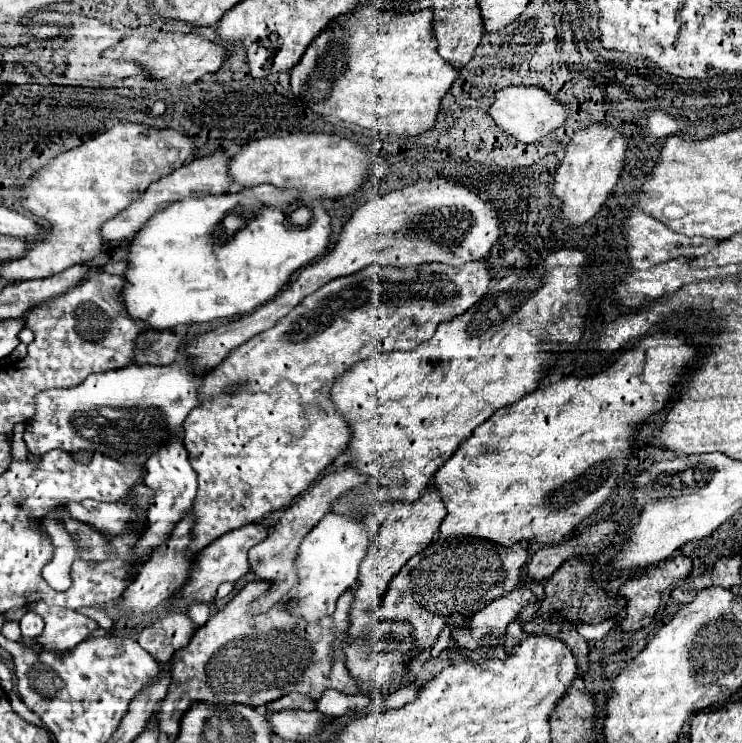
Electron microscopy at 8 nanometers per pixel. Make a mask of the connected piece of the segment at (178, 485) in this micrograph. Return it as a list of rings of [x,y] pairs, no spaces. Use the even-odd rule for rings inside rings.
[[[170,440],[170,444],[162,448],[162,452],[154,452],[154,456],[150,456],[150,460],[146,462],[146,468],[148,468],[148,474],[144,482],[148,488],[154,488],[154,504],[150,504],[150,512],[148,512],[150,526],[140,538],[136,546],[136,554],[142,554],[144,550],[152,550],[154,546],[158,546],[170,536],[174,524],[182,520],[186,512],[192,508],[192,500],[198,488],[196,472],[188,462],[188,450],[182,440]]]

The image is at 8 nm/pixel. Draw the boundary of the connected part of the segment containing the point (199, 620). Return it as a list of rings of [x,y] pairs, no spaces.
[[[196,602],[196,604],[190,606],[188,614],[190,614],[190,620],[194,620],[196,626],[204,626],[208,622],[208,618],[210,618],[210,608],[206,604]]]

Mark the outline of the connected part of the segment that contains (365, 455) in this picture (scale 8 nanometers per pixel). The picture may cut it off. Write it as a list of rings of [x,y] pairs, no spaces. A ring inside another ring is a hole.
[[[564,248],[552,252],[542,266],[512,270],[508,276],[498,280],[496,286],[488,288],[488,294],[468,312],[442,322],[436,334],[422,342],[416,350],[378,354],[344,372],[330,388],[330,400],[334,400],[334,406],[352,430],[346,448],[346,454],[350,456],[348,466],[366,474],[368,480],[334,500],[330,510],[350,512],[350,516],[364,518],[382,502],[418,500],[430,484],[434,472],[456,452],[462,440],[470,438],[476,426],[486,422],[498,408],[510,406],[524,394],[530,394],[538,386],[544,366],[558,358],[552,352],[540,352],[542,344],[574,344],[582,336],[588,302],[592,290],[596,288],[596,284],[590,286],[580,282],[580,268],[584,268],[586,258],[586,252]],[[382,488],[388,490],[388,498],[392,500],[382,500]]]

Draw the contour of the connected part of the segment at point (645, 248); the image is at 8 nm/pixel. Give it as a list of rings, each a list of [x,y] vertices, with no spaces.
[[[630,208],[628,214],[626,214],[626,220],[624,220],[624,238],[626,238],[626,252],[628,252],[628,258],[630,258],[630,264],[634,268],[640,268],[640,270],[646,270],[646,268],[652,268],[656,264],[662,264],[662,262],[668,262],[668,260],[674,260],[674,258],[698,258],[698,256],[704,256],[708,254],[712,248],[718,246],[718,240],[714,238],[700,238],[700,236],[684,236],[684,234],[678,234],[678,232],[672,232],[670,228],[666,228],[662,222],[654,220],[652,216],[646,216],[640,208]]]

